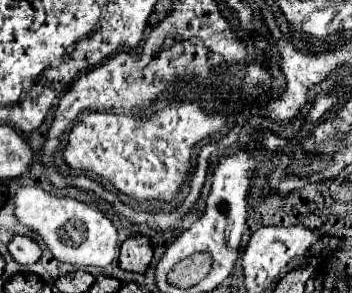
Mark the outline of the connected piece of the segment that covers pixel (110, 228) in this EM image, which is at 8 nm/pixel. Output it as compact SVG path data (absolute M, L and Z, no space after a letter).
M18 187L16 197L16 219L30 231L38 233L50 249L52 257L60 263L70 263L76 267L106 267L116 259L118 249L118 229L114 223L98 209L80 203L70 197L56 197L40 187Z

